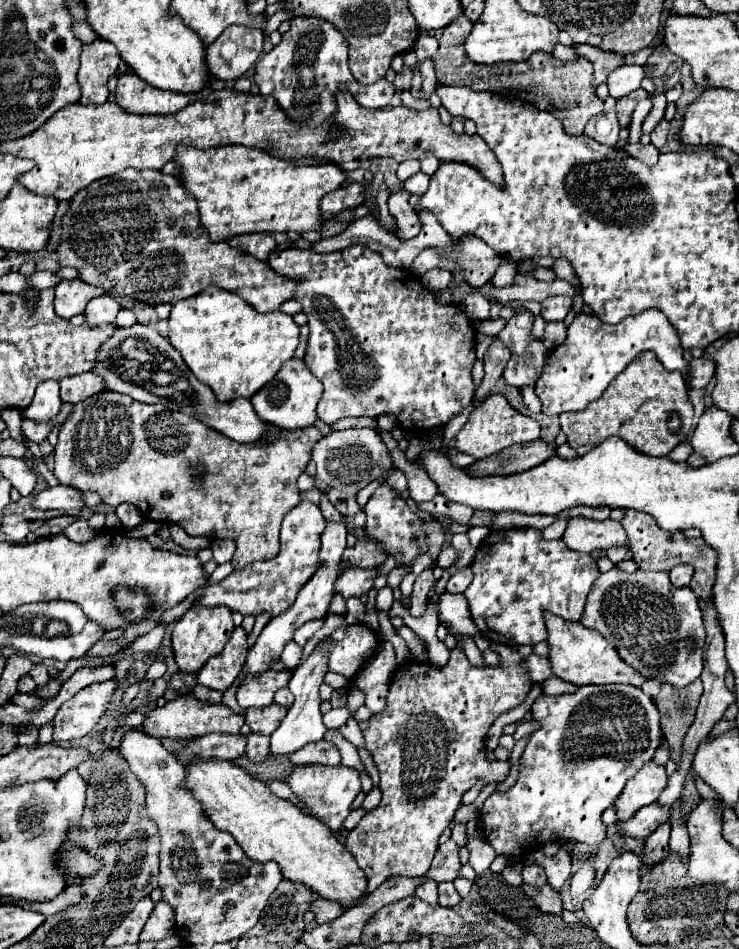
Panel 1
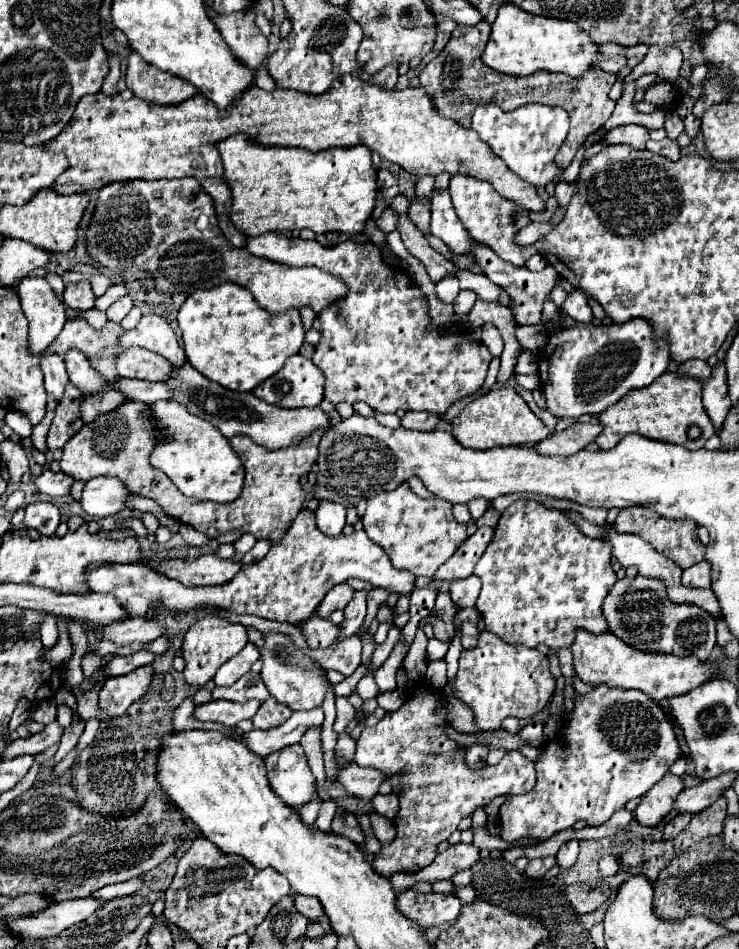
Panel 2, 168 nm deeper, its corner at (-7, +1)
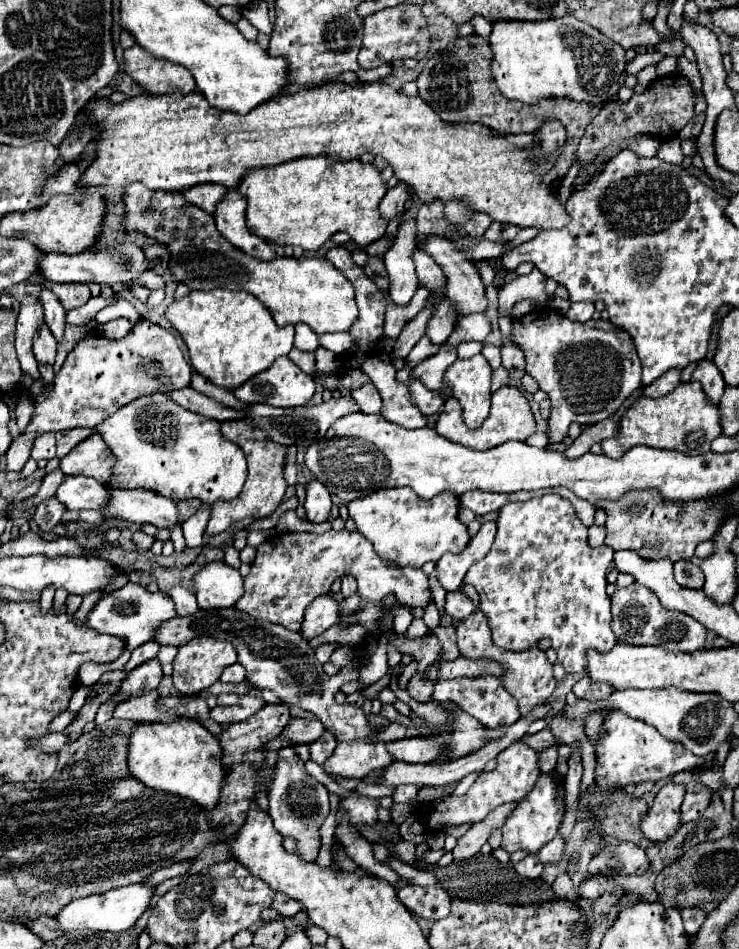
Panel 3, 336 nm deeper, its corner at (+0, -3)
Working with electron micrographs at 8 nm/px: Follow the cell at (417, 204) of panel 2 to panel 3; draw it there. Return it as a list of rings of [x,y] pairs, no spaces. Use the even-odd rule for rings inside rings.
[[[431,237],[425,245],[425,253],[429,253],[447,275],[447,297],[455,301],[461,315],[485,313],[487,297],[485,287],[481,283],[479,271],[473,261],[469,261],[461,251],[457,251],[451,241],[441,237]]]

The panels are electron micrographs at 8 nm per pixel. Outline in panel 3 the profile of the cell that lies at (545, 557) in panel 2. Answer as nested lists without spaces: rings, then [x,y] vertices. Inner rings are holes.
[[[545,495],[525,503],[507,503],[499,511],[499,531],[487,557],[475,561],[463,583],[469,583],[479,593],[479,609],[487,615],[493,633],[493,643],[501,649],[523,651],[539,639],[551,639],[559,663],[567,673],[581,673],[585,669],[587,651],[611,651],[617,645],[611,631],[611,603],[605,593],[607,569],[613,561],[613,549],[601,545],[597,549],[587,543],[587,527],[575,515],[575,509],[561,495]]]

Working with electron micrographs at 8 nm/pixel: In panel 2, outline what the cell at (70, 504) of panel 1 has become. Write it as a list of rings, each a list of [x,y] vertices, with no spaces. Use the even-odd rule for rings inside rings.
[[[96,477],[84,485],[80,505],[92,517],[106,517],[114,515],[124,509],[124,499],[130,491],[112,477]]]

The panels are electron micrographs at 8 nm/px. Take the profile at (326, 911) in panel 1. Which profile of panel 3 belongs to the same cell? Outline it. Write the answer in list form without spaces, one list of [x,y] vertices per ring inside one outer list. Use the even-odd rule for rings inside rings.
[[[275,893],[271,901],[271,909],[275,909],[283,917],[293,917],[301,911],[301,903],[295,899],[289,899],[285,893]]]

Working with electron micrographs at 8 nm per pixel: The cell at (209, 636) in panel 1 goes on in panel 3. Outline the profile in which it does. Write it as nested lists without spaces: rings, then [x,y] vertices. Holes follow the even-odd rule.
[[[199,637],[199,639],[191,639],[189,643],[179,647],[179,653],[173,661],[173,685],[181,695],[199,695],[201,691],[205,691],[207,687],[211,687],[215,681],[219,681],[221,673],[225,667],[233,665],[237,661],[235,649],[231,647],[231,643],[227,641],[219,641],[219,639],[211,639],[211,637]]]

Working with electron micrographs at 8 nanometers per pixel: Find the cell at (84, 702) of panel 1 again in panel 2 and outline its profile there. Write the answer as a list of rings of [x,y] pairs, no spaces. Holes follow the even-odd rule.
[[[138,667],[122,677],[108,677],[98,697],[98,711],[110,717],[122,715],[136,699],[140,699],[150,685],[152,667]]]

